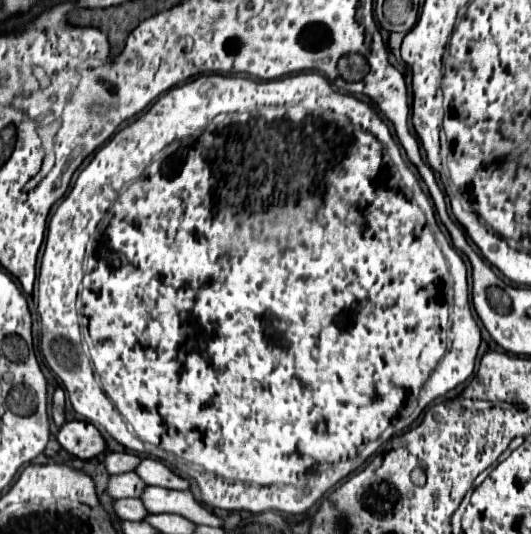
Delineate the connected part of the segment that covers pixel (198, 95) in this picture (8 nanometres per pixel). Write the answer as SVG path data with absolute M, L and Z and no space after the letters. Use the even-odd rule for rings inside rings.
M316 72L263 82L244 75L202 74L192 82L186 82L182 86L168 90L164 96L160 96L156 100L156 104L148 112L144 112L138 120L134 120L130 126L126 126L114 138L110 138L94 154L92 162L80 172L72 190L60 200L56 212L50 216L46 250L44 250L44 256L42 256L42 266L40 266L40 276L38 276L38 316L40 316L40 324L42 324L42 330L40 330L42 356L46 358L48 366L56 372L56 376L64 382L68 398L72 402L72 408L80 416L84 416L90 424L104 428L124 448L140 452L140 454L156 456L162 462L170 464L180 474L194 478L198 488L200 488L202 500L212 508L248 510L248 512L254 512L254 514L268 512L268 510L276 510L276 512L284 512L284 514L306 512L330 488L334 488L342 478L346 478L358 466L365 464L384 443L411 426L431 402L434 402L440 396L444 396L444 394L448 394L456 386L464 384L474 372L476 352L478 352L482 338L480 338L480 328L478 328L476 320L472 318L470 304L468 304L466 266L462 262L459 252L450 244L449 239L438 225L429 196L422 190L407 161L402 158L400 147L392 137L388 126L376 116L376 112L372 108L368 104L356 100L356 97L351 94L336 92L330 86L330 82ZM138 162L150 162L150 166L146 166L146 170L142 170L142 174L138 174L138 178L134 178L134 166L138 166ZM78 294L84 294L82 326L80 326L80 318L78 318L78 312L76 312ZM158 318L178 318L178 322L158 322Z

